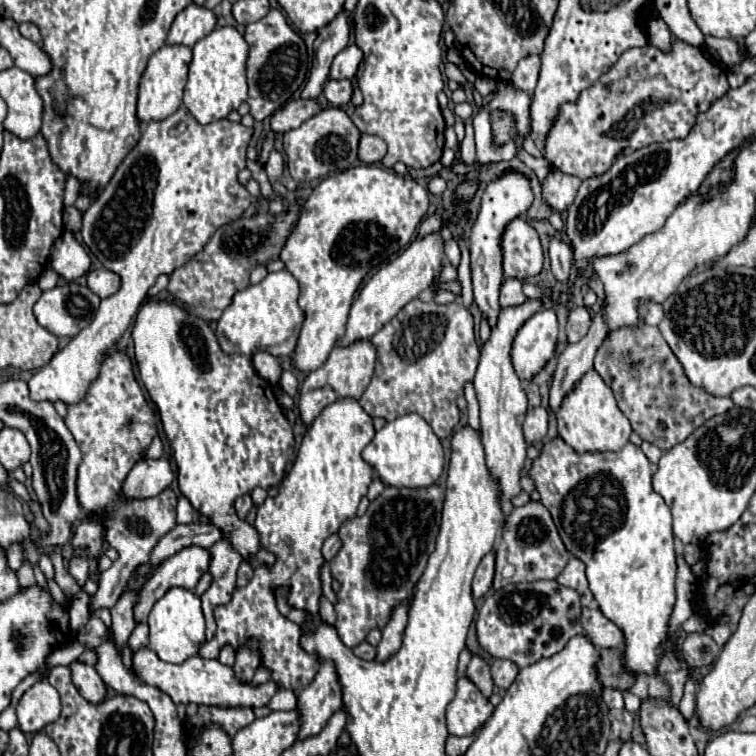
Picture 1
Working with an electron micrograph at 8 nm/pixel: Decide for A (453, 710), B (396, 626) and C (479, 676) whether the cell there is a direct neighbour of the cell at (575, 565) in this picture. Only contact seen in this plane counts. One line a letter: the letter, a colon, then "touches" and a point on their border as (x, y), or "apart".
A: apart
B: apart
C: apart

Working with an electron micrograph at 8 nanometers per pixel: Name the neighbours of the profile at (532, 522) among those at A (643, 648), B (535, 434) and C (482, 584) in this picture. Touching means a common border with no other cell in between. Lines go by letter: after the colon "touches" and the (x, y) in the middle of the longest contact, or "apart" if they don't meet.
A: touches (556, 527)
B: apart
C: touches (494, 570)

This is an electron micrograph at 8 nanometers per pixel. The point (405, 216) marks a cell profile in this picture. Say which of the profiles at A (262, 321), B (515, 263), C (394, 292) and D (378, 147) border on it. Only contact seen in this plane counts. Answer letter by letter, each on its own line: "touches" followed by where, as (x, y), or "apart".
A: touches (299, 306)
B: apart
C: touches (349, 316)
D: touches (369, 163)

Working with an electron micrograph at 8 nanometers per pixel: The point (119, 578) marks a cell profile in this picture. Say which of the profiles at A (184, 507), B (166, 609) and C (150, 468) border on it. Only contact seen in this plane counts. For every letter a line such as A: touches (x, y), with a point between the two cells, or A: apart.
A: touches (175, 511)
B: apart
C: touches (137, 497)

